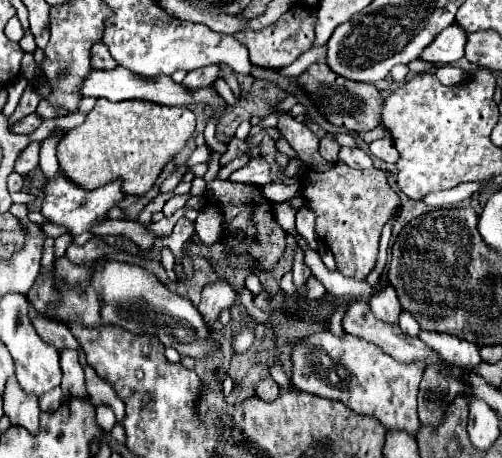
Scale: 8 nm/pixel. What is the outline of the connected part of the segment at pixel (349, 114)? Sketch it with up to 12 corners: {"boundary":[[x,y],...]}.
{"boundary":[[312,64],[298,82],[336,126],[380,126],[374,84]]}

